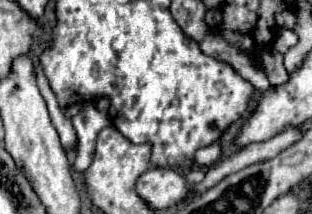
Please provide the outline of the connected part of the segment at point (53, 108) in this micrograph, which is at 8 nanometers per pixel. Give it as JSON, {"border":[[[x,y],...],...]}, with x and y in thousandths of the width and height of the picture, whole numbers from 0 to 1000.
{"border":[[[119,294],[119,388],[125,388],[125,425],[131,425],[138,463],[151,472],[151,509],[157,509],[157,537],[163,537],[163,575],[170,575],[170,593],[183,603],[202,687],[208,687],[208,696],[228,696],[234,668],[240,668],[240,650],[247,650],[240,603],[234,603],[228,565],[202,537],[202,509],[183,491],[183,463],[176,463],[163,407],[157,407],[157,388],[151,388],[151,369],[144,369],[144,350],[138,350],[125,294]]]}

